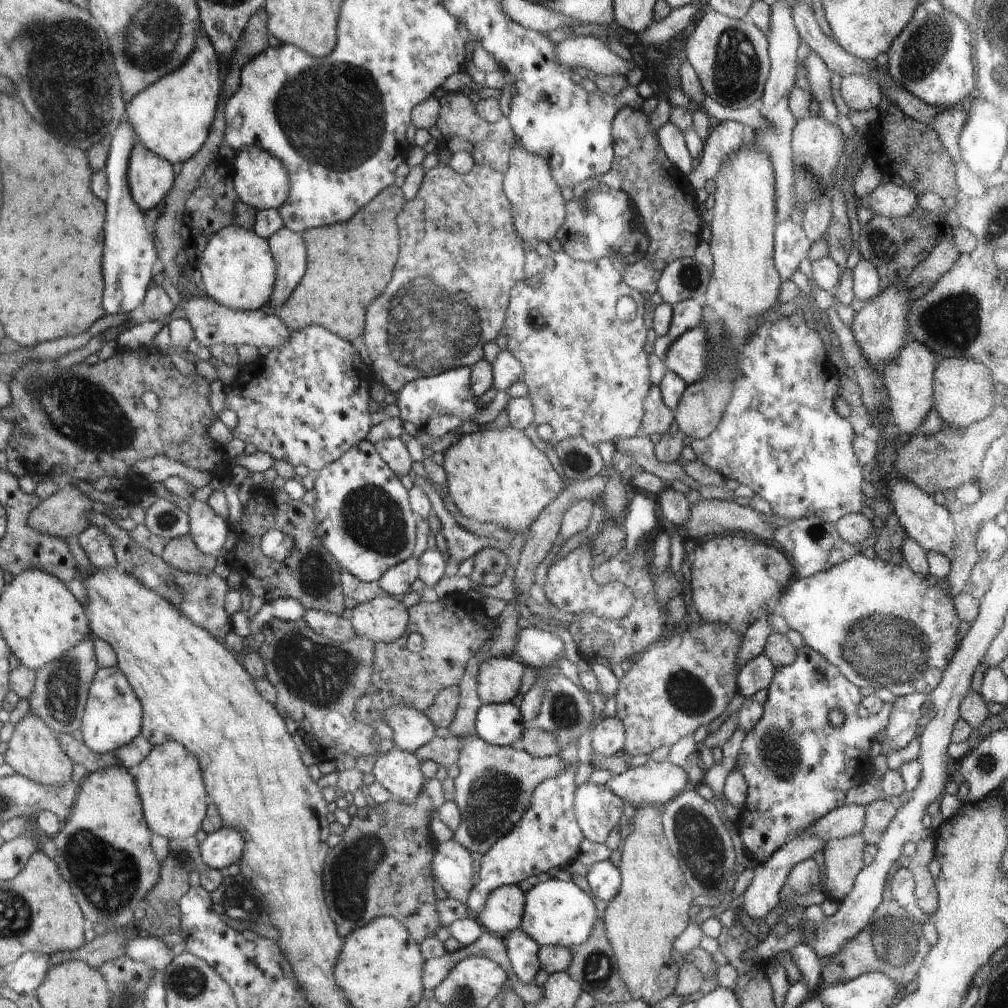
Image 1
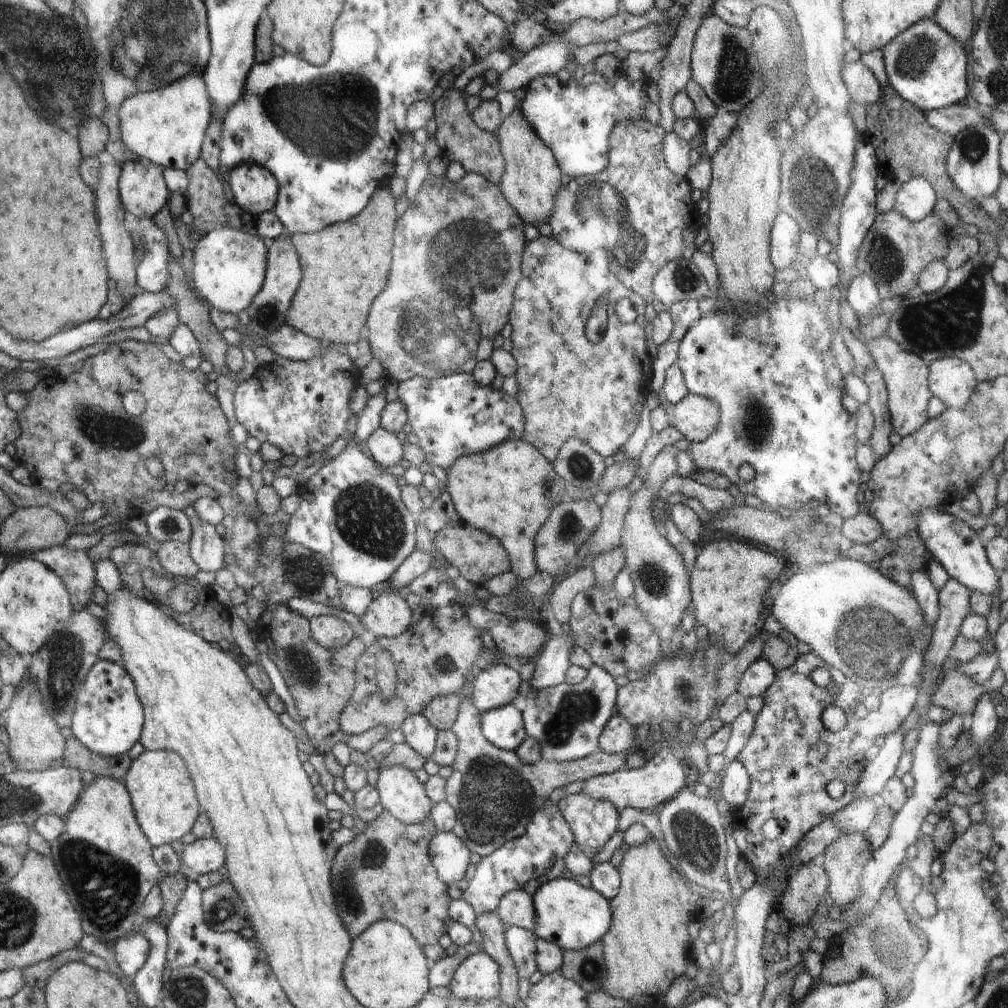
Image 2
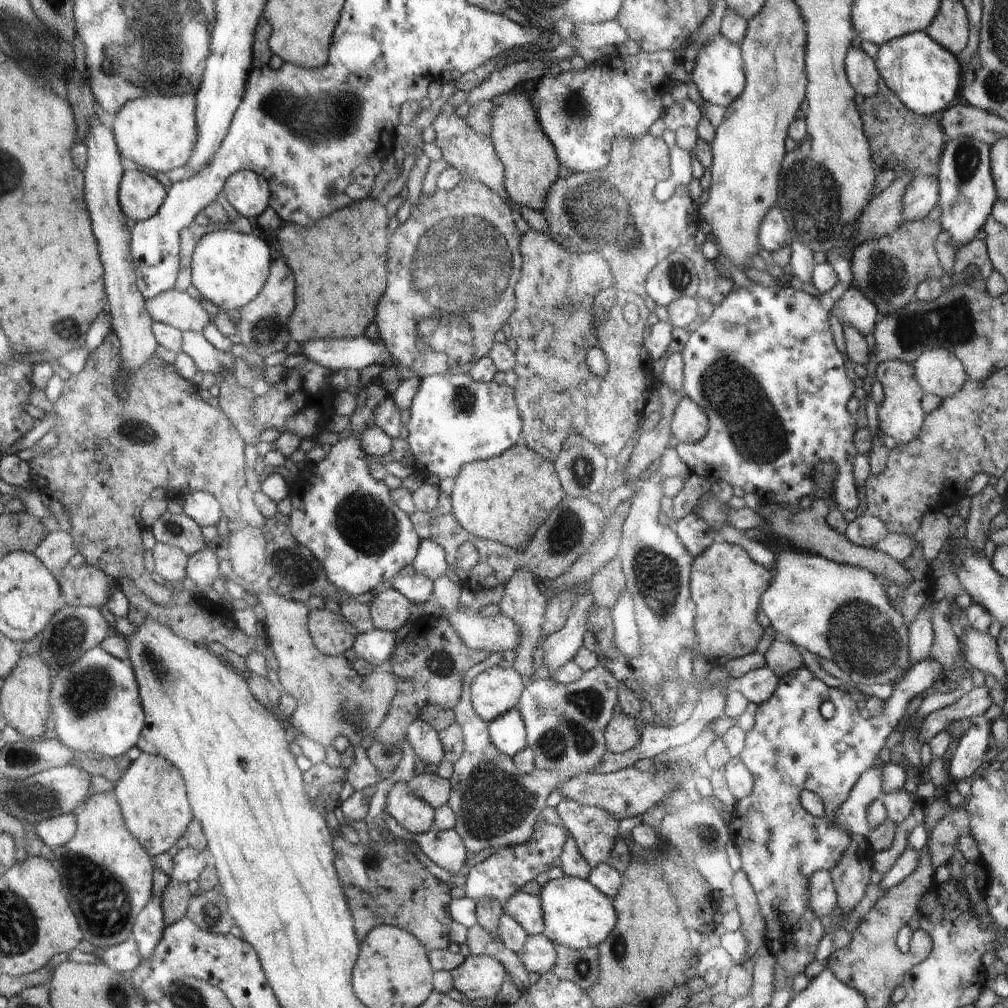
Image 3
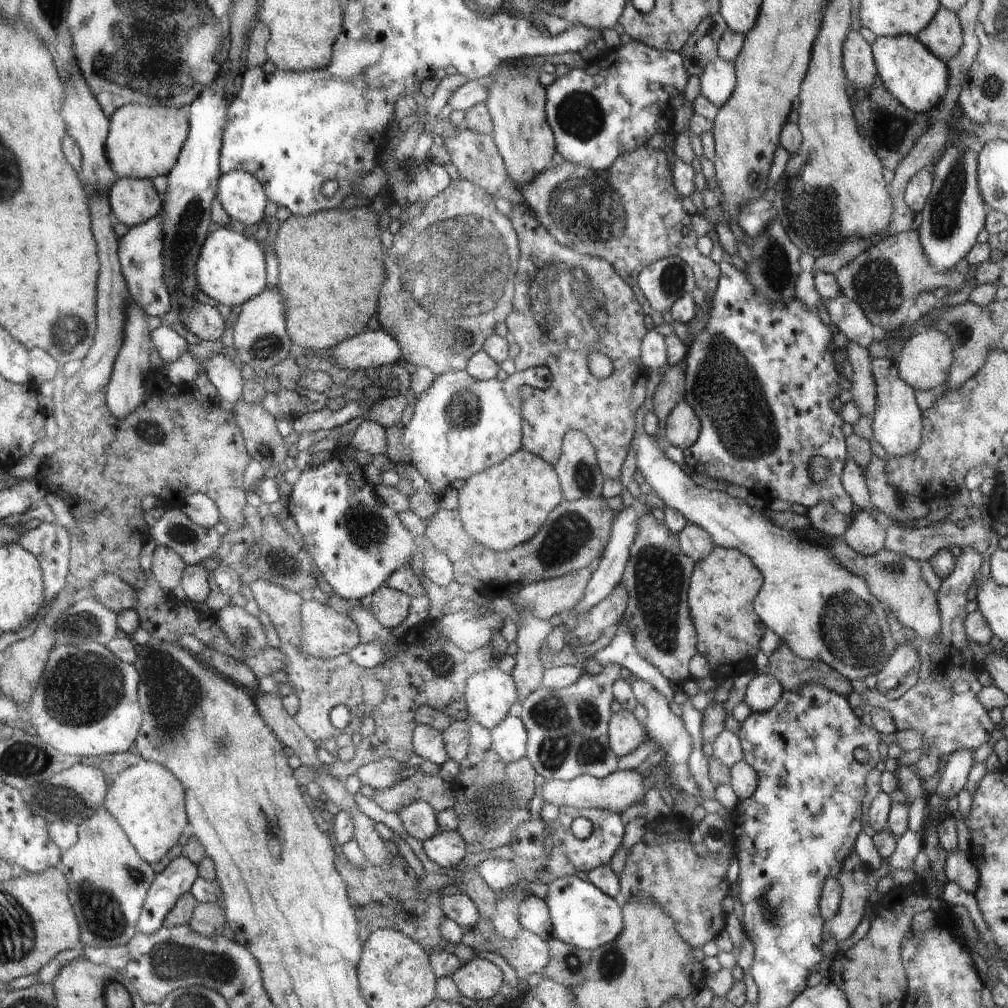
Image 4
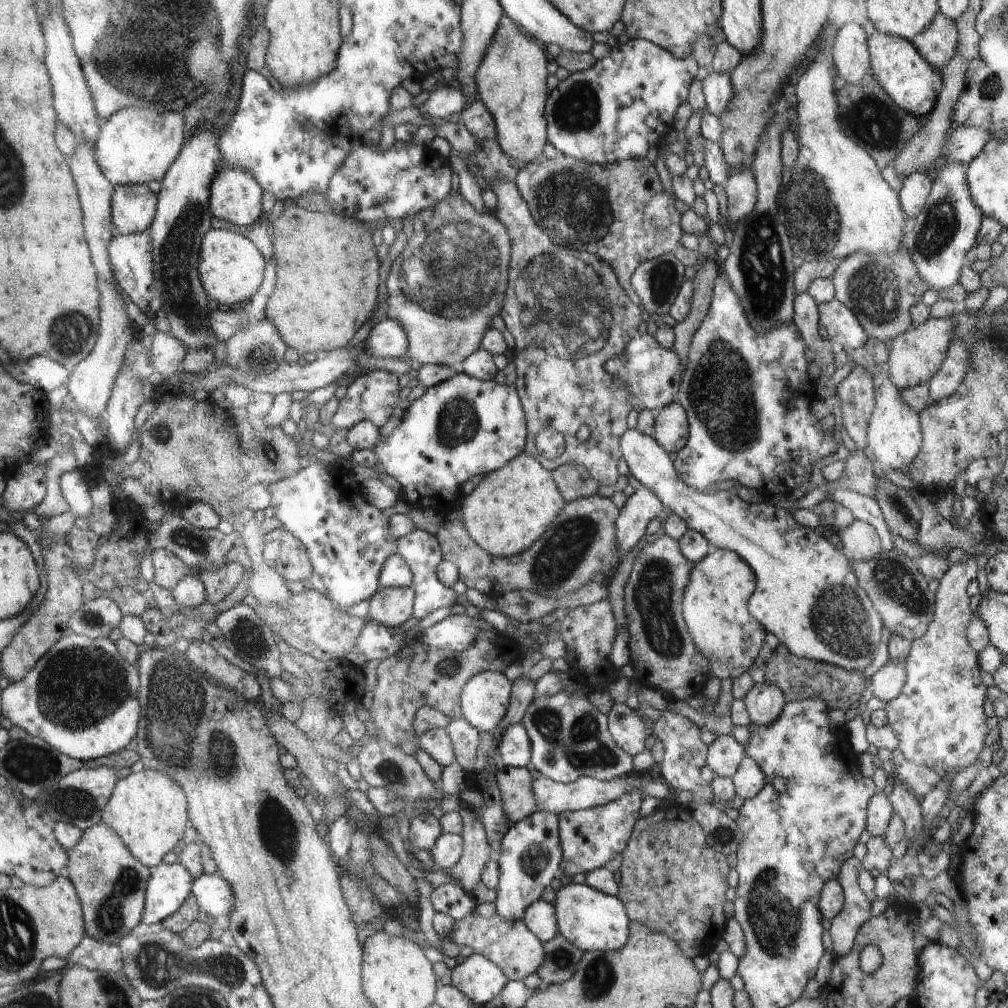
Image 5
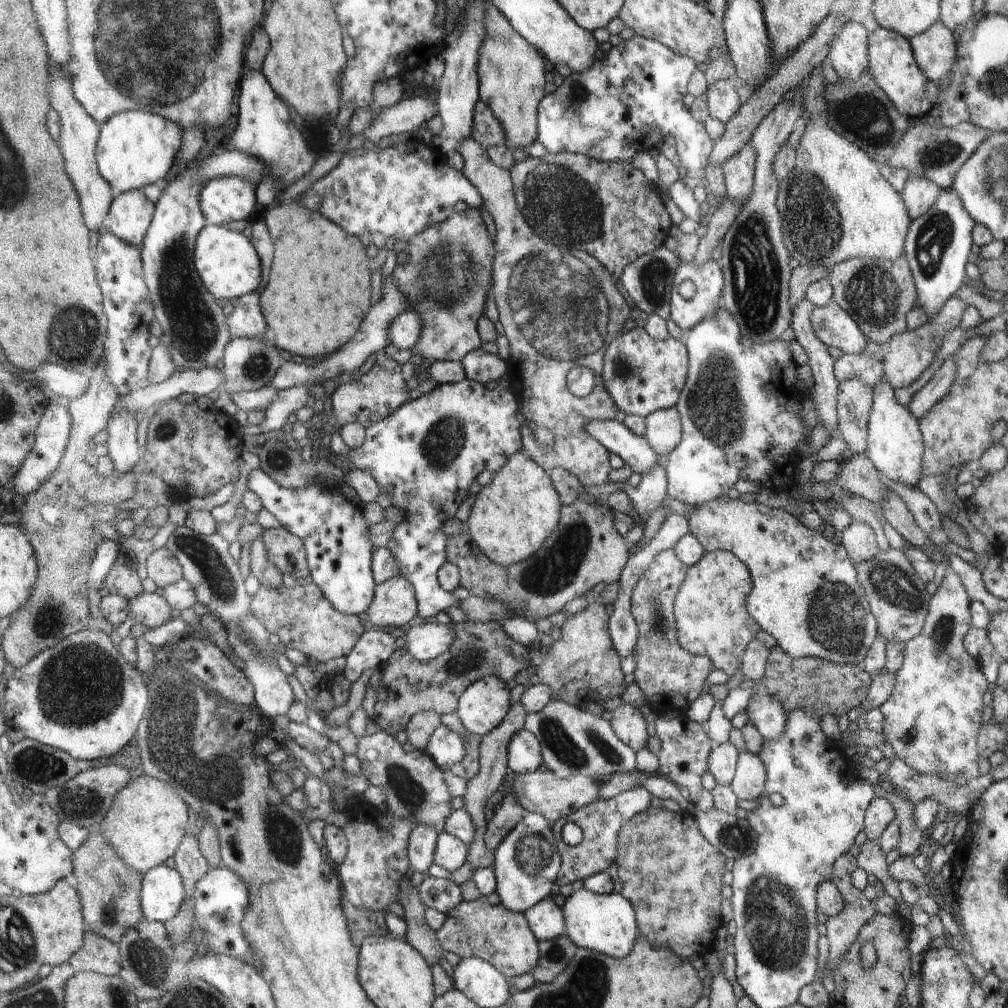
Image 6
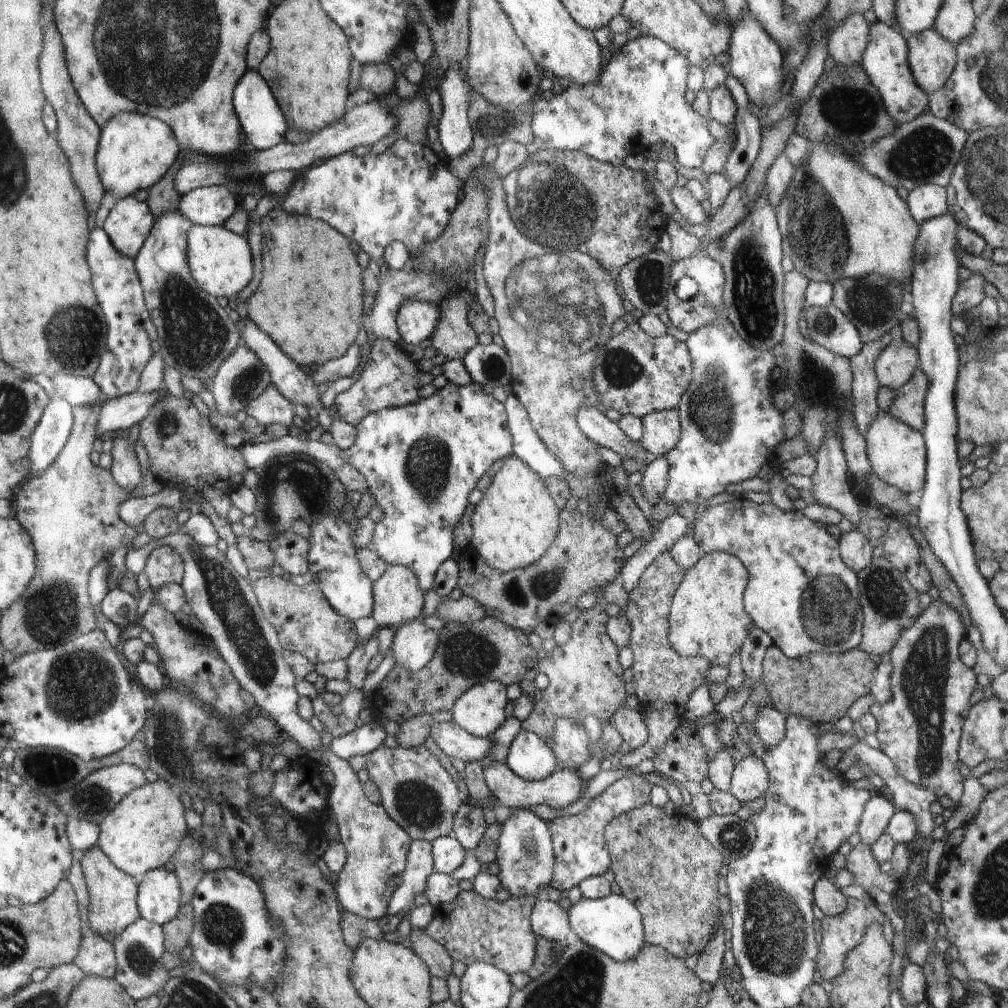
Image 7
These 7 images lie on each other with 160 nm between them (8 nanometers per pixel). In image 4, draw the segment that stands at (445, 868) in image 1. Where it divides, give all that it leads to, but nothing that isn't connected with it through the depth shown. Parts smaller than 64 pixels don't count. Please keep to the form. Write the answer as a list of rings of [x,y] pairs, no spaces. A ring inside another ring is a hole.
[[[458,830],[439,831],[431,839],[423,840],[422,846],[429,861],[446,869],[458,868],[468,853]]]

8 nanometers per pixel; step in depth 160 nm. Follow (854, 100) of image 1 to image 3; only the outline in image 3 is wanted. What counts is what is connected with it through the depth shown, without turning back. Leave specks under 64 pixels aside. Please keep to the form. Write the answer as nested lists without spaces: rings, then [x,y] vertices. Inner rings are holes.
[[[851,46],[845,56],[845,71],[856,93],[871,97],[878,92],[881,77],[875,61],[860,47]]]

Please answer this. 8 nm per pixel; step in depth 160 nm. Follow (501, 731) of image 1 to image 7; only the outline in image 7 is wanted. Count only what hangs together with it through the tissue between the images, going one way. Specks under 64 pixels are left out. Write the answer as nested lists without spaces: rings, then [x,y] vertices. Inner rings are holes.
[[[524,729],[513,738],[506,760],[512,772],[529,781],[546,779],[556,768],[554,750],[550,750],[536,733]]]

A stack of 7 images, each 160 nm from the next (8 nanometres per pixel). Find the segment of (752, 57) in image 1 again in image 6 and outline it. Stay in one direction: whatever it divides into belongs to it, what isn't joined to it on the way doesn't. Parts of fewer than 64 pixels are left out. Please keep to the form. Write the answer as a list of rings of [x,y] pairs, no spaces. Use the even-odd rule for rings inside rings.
[[[729,79],[708,85],[706,96],[709,116],[727,123],[742,106],[736,91]]]

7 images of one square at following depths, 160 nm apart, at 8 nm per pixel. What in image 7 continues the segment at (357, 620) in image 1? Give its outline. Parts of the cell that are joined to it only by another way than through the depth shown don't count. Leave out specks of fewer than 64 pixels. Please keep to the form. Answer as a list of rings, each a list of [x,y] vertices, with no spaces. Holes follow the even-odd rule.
[[[388,565],[375,583],[374,620],[380,627],[398,626],[415,621],[424,608],[424,594],[412,569]]]

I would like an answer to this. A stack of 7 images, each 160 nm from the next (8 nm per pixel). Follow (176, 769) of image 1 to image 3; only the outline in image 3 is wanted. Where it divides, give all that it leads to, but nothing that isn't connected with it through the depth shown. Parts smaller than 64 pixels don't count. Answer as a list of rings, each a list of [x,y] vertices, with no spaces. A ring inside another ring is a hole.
[[[141,752],[123,772],[112,792],[120,796],[120,804],[124,804],[121,811],[130,832],[140,836],[140,840],[144,840],[144,848],[148,848],[153,855],[163,854],[164,850],[172,848],[192,822],[193,812],[190,812],[186,800],[184,780],[180,772],[162,756]]]

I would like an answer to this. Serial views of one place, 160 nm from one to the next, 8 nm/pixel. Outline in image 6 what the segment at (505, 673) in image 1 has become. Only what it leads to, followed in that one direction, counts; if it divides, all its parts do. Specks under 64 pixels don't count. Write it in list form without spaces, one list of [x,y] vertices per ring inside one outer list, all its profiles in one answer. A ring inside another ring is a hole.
[[[487,676],[472,683],[459,699],[456,713],[466,732],[481,738],[498,727],[511,710],[508,694],[500,677]]]

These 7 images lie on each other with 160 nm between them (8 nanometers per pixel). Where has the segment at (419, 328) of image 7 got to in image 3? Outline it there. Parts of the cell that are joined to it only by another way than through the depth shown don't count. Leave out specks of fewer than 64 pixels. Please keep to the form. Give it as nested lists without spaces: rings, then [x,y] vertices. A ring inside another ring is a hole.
[[[366,337],[356,340],[308,340],[295,344],[295,350],[308,361],[336,369],[339,373],[346,370],[360,370],[369,364],[389,364],[389,353],[382,342],[373,343]]]

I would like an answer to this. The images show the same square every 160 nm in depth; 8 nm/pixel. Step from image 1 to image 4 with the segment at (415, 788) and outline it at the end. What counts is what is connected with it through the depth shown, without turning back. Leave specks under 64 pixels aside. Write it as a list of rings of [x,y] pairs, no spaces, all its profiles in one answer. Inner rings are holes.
[[[412,801],[408,806],[403,806],[397,815],[402,820],[404,830],[416,840],[431,839],[439,832],[438,814],[428,801]]]

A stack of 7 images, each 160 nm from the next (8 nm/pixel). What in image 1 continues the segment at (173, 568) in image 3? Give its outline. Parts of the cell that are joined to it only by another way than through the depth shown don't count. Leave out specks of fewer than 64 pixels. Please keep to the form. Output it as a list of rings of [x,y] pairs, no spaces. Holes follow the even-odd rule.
[[[181,536],[167,541],[161,557],[170,567],[184,572],[212,572],[216,557],[200,552],[190,536]]]

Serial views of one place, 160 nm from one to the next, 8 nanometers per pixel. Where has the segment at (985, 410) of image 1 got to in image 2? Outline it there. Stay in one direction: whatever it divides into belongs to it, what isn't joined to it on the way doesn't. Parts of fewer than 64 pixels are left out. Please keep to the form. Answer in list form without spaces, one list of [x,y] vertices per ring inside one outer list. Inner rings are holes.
[[[942,357],[929,364],[929,389],[946,408],[963,409],[978,384],[973,368],[956,357]]]

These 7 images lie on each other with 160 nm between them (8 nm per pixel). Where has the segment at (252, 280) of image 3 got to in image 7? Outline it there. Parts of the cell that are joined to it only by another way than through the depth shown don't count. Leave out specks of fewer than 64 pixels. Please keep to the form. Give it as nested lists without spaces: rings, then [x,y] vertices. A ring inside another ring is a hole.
[[[193,224],[188,236],[188,264],[190,264],[191,275],[204,292],[215,297],[227,296],[232,300],[234,300],[234,294],[238,294],[252,280],[252,270],[254,270],[252,252],[248,248],[248,242],[242,238],[242,235],[228,232],[223,226]]]

